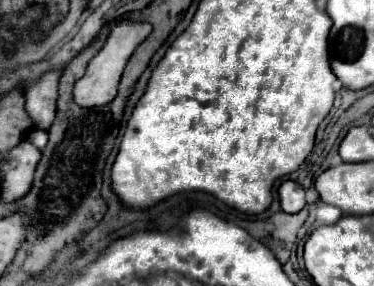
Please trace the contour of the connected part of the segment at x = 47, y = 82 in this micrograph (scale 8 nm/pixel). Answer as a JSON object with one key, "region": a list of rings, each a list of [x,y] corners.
{"region":[[[47,72],[27,90],[27,114],[35,124],[35,130],[49,130],[55,118],[57,82],[59,72]]]}

